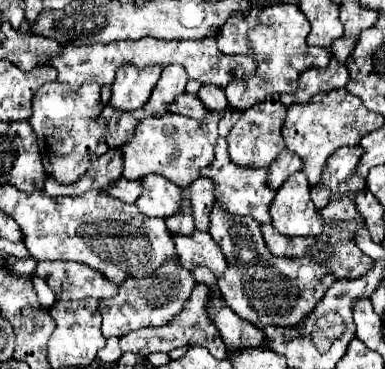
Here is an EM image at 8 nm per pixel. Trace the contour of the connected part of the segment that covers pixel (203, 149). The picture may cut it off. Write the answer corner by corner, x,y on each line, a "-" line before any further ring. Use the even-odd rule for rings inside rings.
210,112
210,118
206,122
198,122
180,114
144,118
138,124
132,140
120,148
124,160
124,178
142,180
148,174
160,174
166,180
188,188
194,180
200,178
200,170
210,166
210,162
214,160
214,146
218,140
216,126
222,114
224,112

